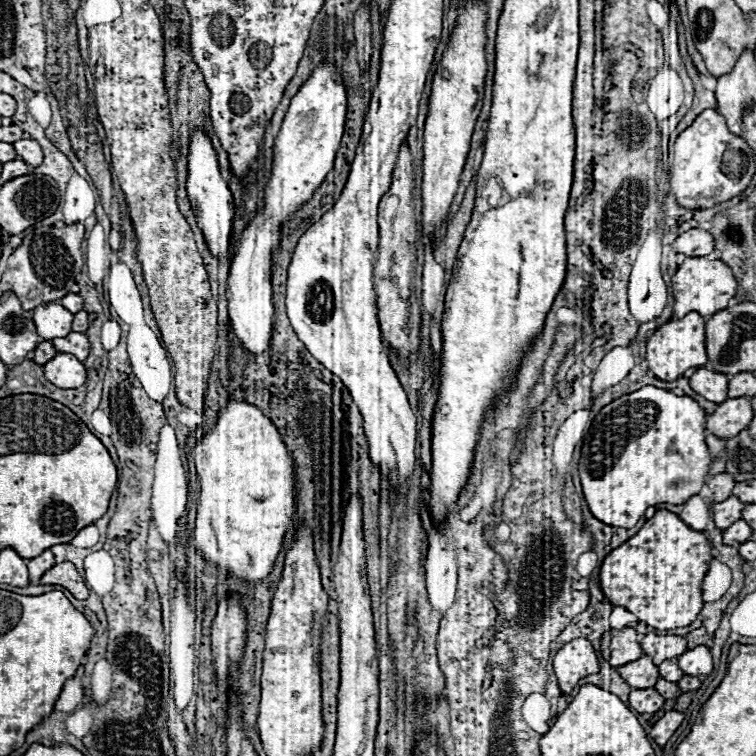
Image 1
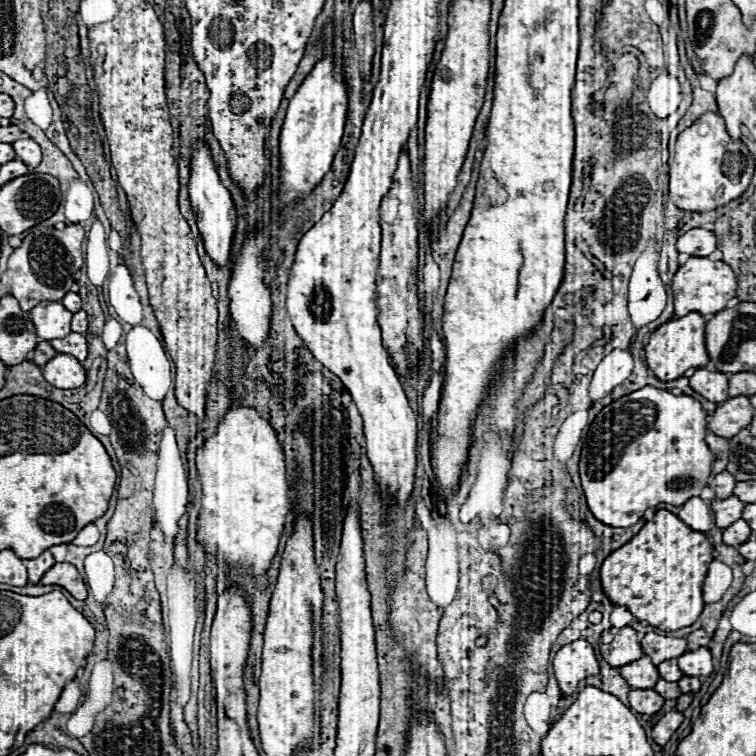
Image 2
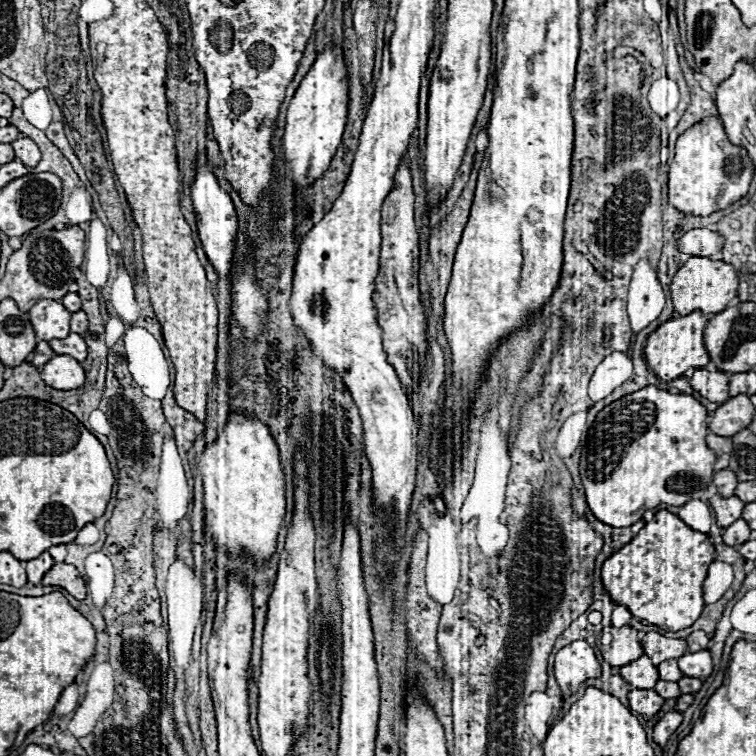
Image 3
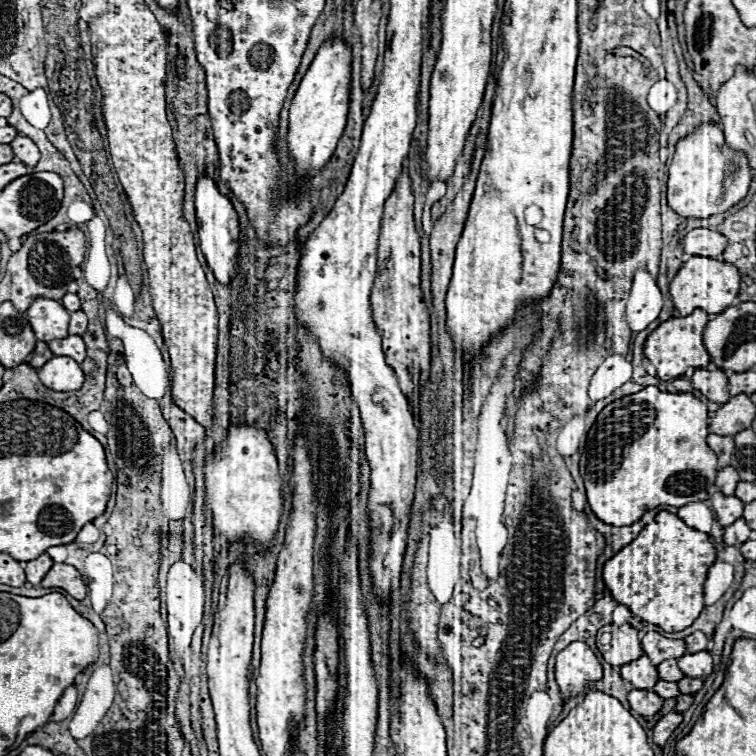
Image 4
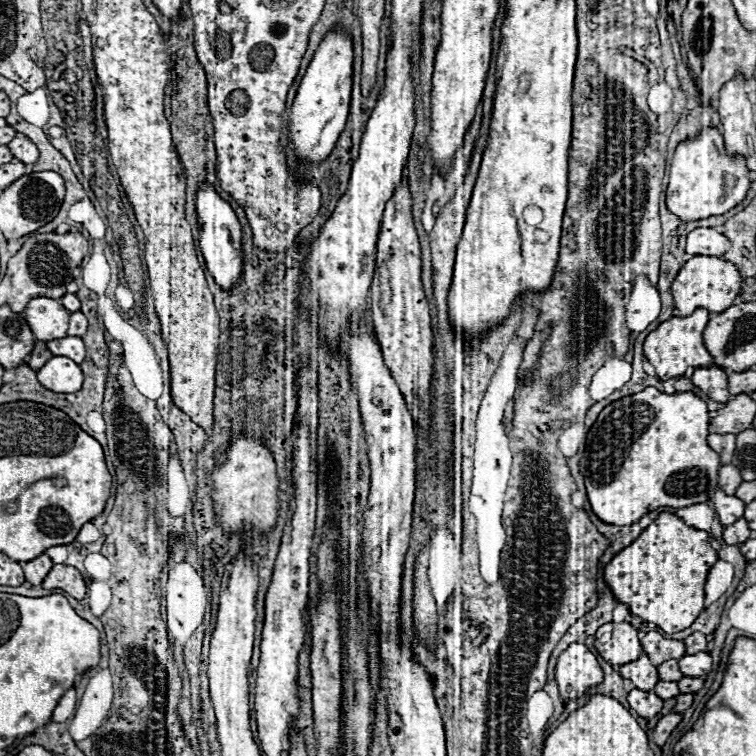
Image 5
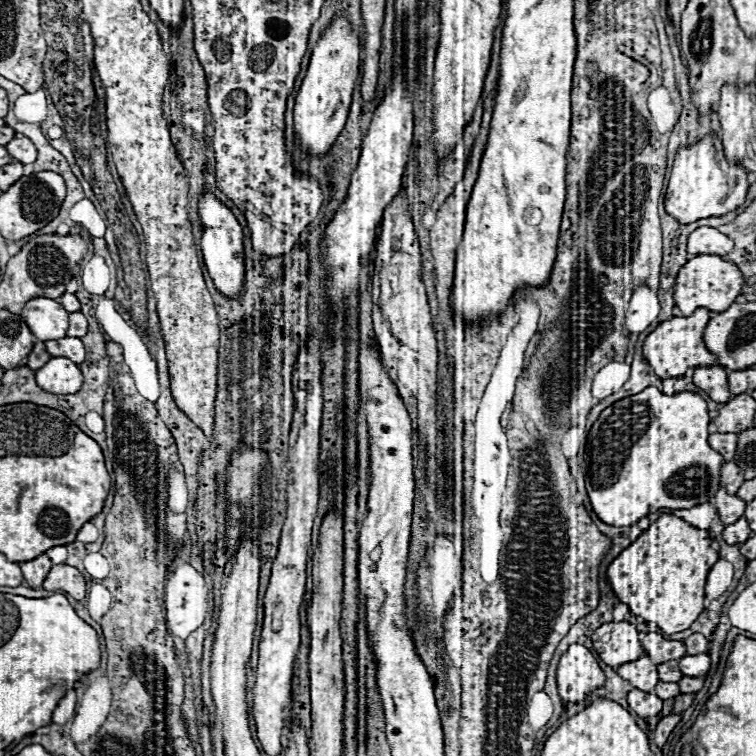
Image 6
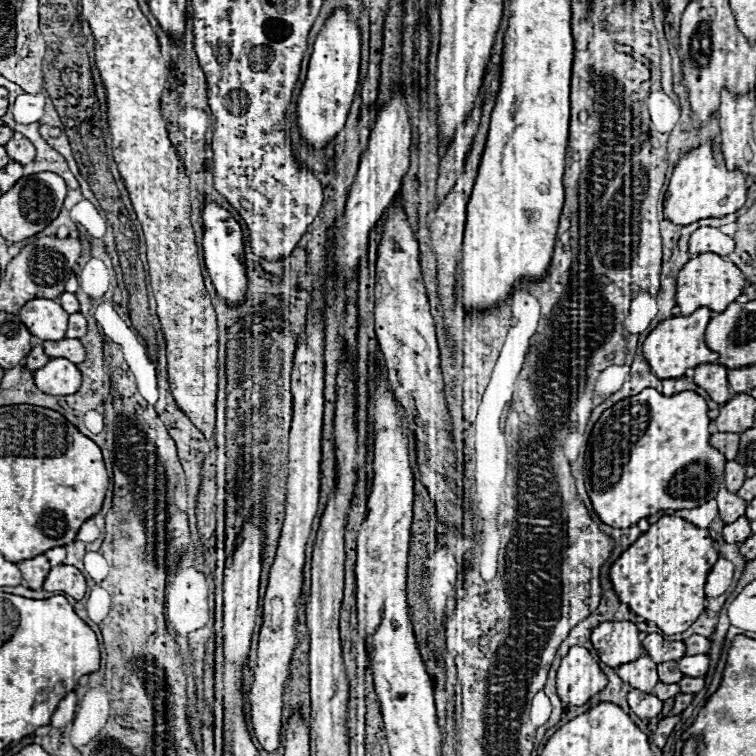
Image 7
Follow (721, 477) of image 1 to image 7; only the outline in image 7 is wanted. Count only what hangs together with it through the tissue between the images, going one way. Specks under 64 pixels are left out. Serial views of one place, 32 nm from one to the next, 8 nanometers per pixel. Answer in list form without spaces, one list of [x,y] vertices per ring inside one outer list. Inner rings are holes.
[[[734,460],[726,462],[724,466],[724,484],[730,492],[738,492],[740,484],[744,484],[746,476],[744,476],[744,468],[740,464],[736,464]]]

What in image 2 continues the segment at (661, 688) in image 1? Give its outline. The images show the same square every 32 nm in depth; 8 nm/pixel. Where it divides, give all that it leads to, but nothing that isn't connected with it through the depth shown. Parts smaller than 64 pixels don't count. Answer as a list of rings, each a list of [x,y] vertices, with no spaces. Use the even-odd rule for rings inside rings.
[[[660,678],[658,682],[656,682],[654,690],[656,690],[656,692],[660,692],[660,696],[664,696],[666,700],[672,700],[672,698],[678,698],[678,696],[682,694],[676,682],[666,682],[666,680],[662,680],[662,678]]]

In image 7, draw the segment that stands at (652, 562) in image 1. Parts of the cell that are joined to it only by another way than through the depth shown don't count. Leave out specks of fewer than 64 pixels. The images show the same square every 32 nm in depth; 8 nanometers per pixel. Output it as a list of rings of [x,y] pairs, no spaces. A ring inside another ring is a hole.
[[[662,516],[610,566],[614,592],[636,616],[656,622],[664,634],[688,630],[704,612],[704,580],[718,560],[712,542],[708,530],[696,528],[678,516]]]

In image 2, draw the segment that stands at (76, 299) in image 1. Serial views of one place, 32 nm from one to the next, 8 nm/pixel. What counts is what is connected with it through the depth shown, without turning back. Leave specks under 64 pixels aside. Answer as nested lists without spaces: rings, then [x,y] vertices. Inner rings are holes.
[[[68,292],[60,302],[62,302],[62,306],[64,306],[66,310],[70,310],[72,314],[74,314],[74,312],[78,312],[78,310],[82,308],[82,300],[80,300],[80,296],[78,296],[78,294],[74,294],[74,292]]]

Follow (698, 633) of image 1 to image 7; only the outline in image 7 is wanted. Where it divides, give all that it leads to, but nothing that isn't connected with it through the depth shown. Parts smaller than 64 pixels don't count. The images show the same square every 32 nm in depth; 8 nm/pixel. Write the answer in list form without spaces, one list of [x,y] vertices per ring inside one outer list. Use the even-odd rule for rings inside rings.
[[[692,634],[688,640],[684,640],[684,644],[686,644],[690,656],[694,656],[694,654],[706,654],[710,650],[710,640],[700,636],[700,634]]]

